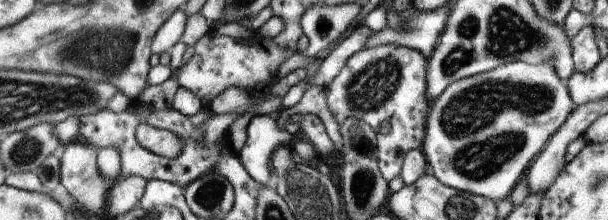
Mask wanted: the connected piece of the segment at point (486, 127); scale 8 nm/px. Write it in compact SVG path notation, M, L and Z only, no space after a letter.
M552 60L536 66L526 62L502 64L500 68L494 68L490 72L452 82L430 104L424 144L420 150L426 156L428 172L442 184L458 192L484 196L498 204L510 196L512 188L522 180L528 166L542 152L546 142L562 128L572 112L574 104L568 94L568 82L558 76Z

